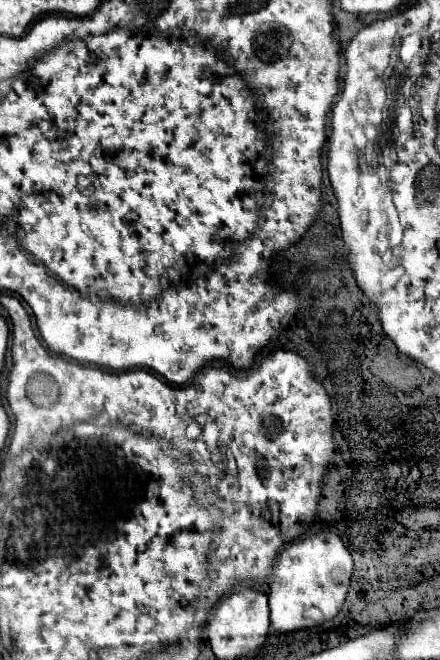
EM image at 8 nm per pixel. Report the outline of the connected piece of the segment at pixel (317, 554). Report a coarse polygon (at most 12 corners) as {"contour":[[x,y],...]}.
{"contour":[[340,536],[284,544],[268,594],[270,630],[332,620],[354,562]]}

